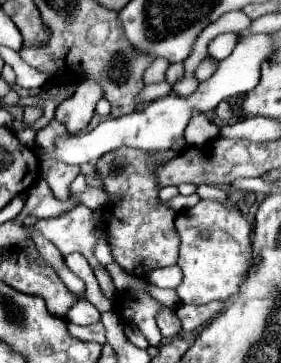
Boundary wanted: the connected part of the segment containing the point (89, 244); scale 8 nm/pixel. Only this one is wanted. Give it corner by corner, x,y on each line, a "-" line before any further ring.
76,206
68,214
62,214
58,218
38,220
34,228
46,238
52,238
52,240
56,238
54,244
62,252
62,256
80,252
86,256
92,268
102,268
102,264
94,256
98,236
96,236
96,226
94,226
90,208

